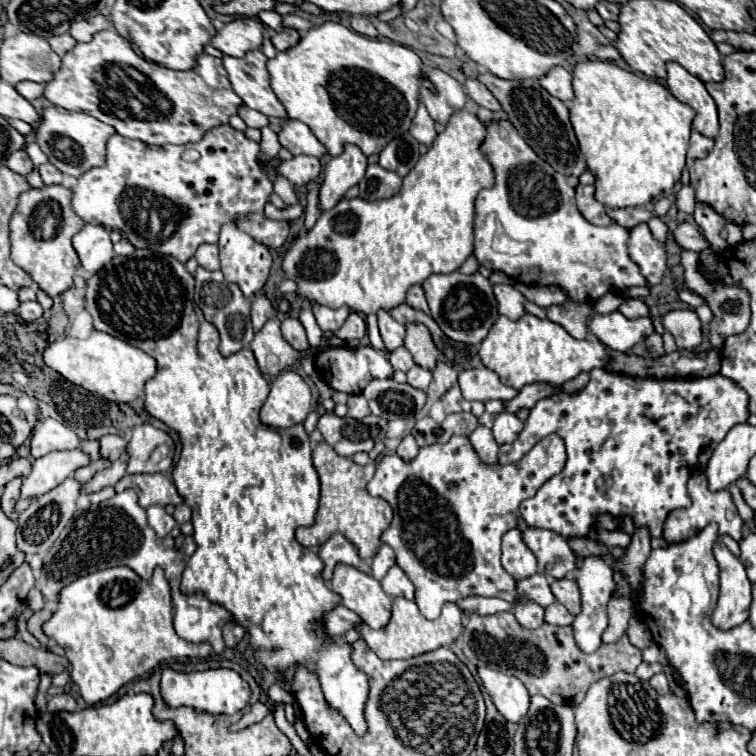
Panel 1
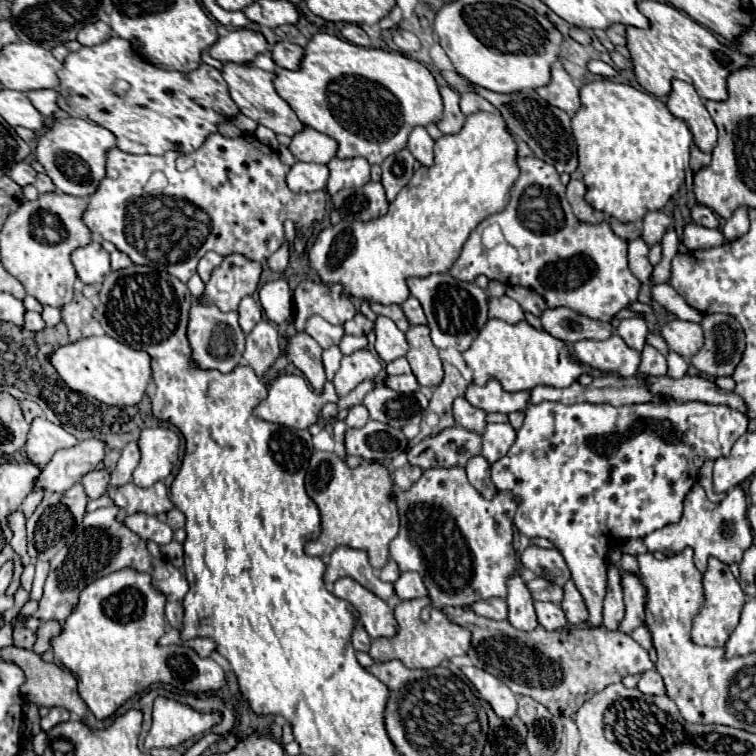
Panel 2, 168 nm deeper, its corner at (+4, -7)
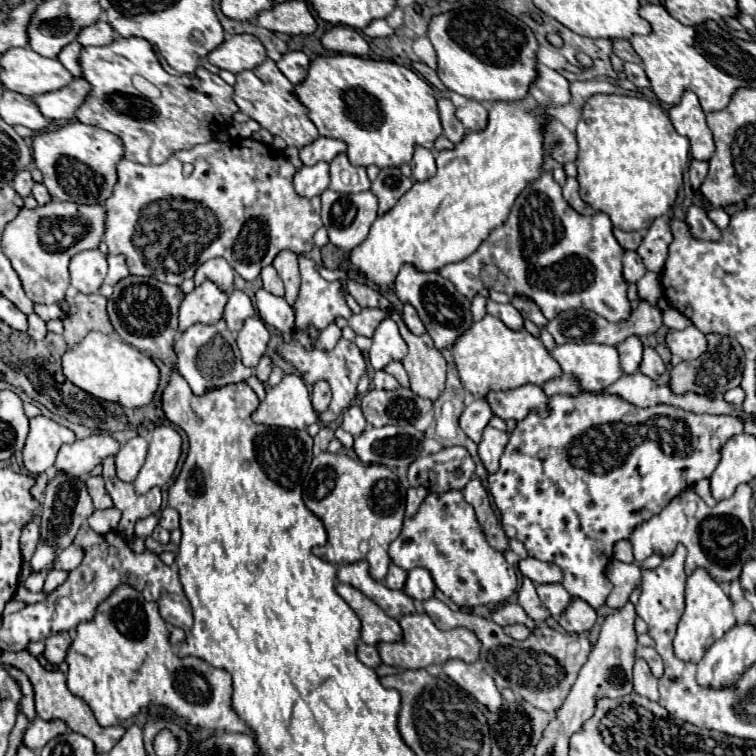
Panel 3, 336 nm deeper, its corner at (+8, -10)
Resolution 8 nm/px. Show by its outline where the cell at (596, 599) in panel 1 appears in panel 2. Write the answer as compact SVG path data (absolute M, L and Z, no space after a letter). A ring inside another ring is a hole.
M542 401L538 405L528 405L524 423L518 431L518 437L510 451L496 463L492 463L492 483L496 485L498 491L510 491L518 503L514 525L516 529L526 535L526 537L546 537L550 539L560 555L566 559L568 569L572 573L572 581L576 583L578 591L582 593L588 613L590 613L590 623L598 627L602 623L602 601L606 595L606 563L608 563L608 551L614 541L630 539L630 537L644 537L660 527L666 527L670 523L678 523L682 515L682 503L684 495L692 489L692 485L698 479L700 467L706 461L716 461L718 457L728 457L732 443L742 437L748 429L748 417L740 415L740 411L730 409L730 407L716 407L716 405L706 405L706 403L696 403L696 401L686 401L686 403L640 403L636 407L608 407L608 405L592 405L592 403L576 403L576 405L562 405L562 403L552 403L552 401Z

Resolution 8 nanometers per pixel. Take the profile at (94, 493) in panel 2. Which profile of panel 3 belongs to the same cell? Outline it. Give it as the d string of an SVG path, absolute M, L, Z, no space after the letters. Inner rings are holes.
M90 476L86 480L86 486L88 486L88 494L92 496L96 508L112 508L112 498L108 496L108 492L104 488L102 476Z

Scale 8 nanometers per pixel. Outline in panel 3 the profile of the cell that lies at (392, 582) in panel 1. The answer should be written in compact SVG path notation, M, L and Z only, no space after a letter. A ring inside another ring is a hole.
M414 568L408 572L408 582L404 584L404 592L412 600L424 602L424 600L434 596L434 590L436 590L434 580L426 568Z

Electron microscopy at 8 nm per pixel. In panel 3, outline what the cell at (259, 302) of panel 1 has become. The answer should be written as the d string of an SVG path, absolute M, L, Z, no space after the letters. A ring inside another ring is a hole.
M232 290L230 300L226 304L226 310L224 310L224 320L228 324L228 330L238 332L240 326L244 326L244 320L252 318L254 314L256 312L254 312L250 298L242 290Z

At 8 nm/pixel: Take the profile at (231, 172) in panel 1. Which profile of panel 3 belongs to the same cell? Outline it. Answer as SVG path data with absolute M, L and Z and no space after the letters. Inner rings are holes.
M232 138L228 142L212 140L212 142L206 142L206 144L194 146L192 150L176 152L172 158L168 158L164 164L158 164L158 166L144 166L144 164L130 162L130 160L122 158L116 164L116 170L118 170L116 186L112 190L112 196L104 202L104 208L106 208L106 232L104 232L104 238L102 240L106 242L110 254L122 254L126 258L126 264L128 264L130 274L136 274L136 276L154 276L160 282L180 286L186 278L192 278L194 276L194 272L196 272L196 268L200 264L204 264L210 258L222 256L244 280L254 280L264 266L272 264L272 260L274 260L274 256L278 252L292 250L298 256L310 252L312 250L312 244L314 244L312 242L312 236L322 226L322 220L320 220L320 198L318 196L314 196L314 198L302 198L302 196L298 196L294 192L294 188L292 188L292 176L294 176L296 168L288 162L288 158L284 154L278 152L278 156L276 156L270 146L266 146L266 144L262 144L262 142L254 140L254 138ZM184 162L190 162L194 166L194 172L190 176L184 176L182 174L182 164Z

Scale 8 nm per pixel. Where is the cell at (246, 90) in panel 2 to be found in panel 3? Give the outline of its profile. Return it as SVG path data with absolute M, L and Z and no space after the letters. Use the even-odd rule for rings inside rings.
M268 58L260 66L236 74L234 102L244 114L248 114L252 120L256 120L270 134L280 136L282 140L286 140L288 146L302 148L302 146L314 142L320 134L318 134L316 126L308 120L306 108L292 96L292 90L294 90L294 84L276 68L274 60Z

